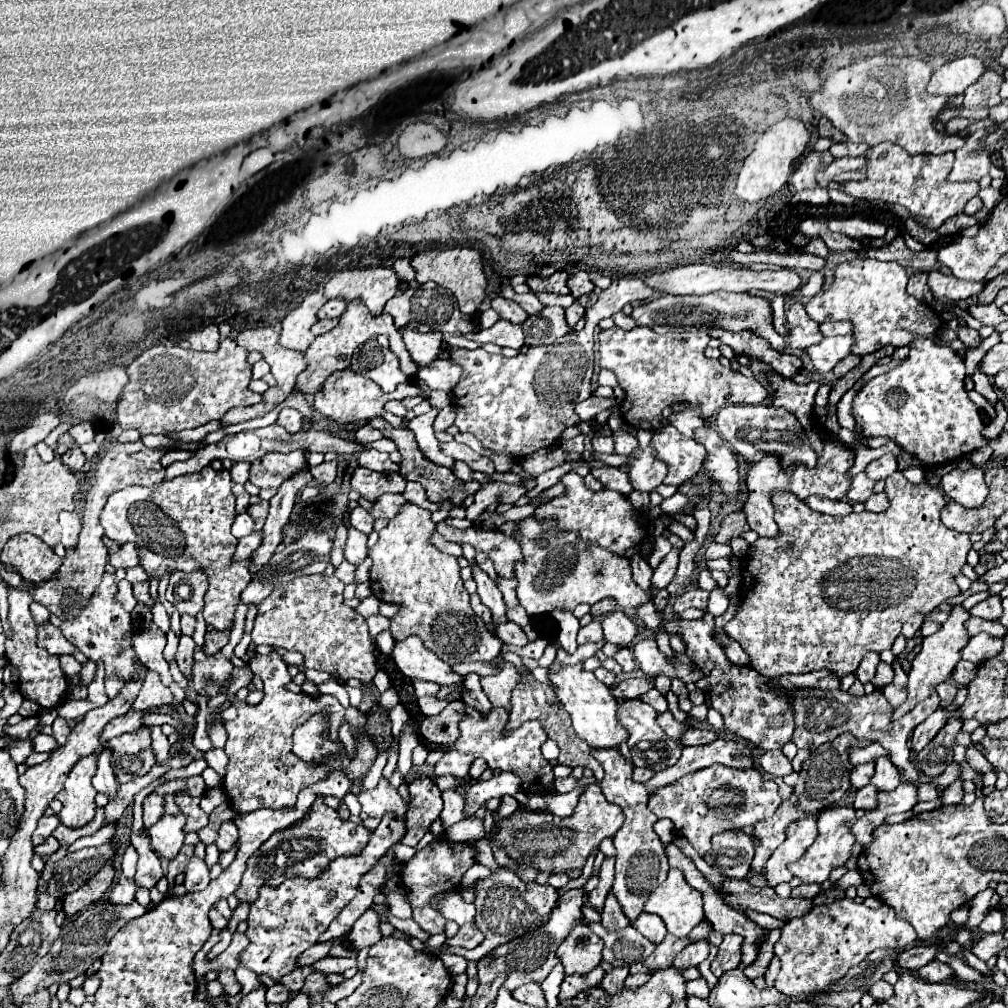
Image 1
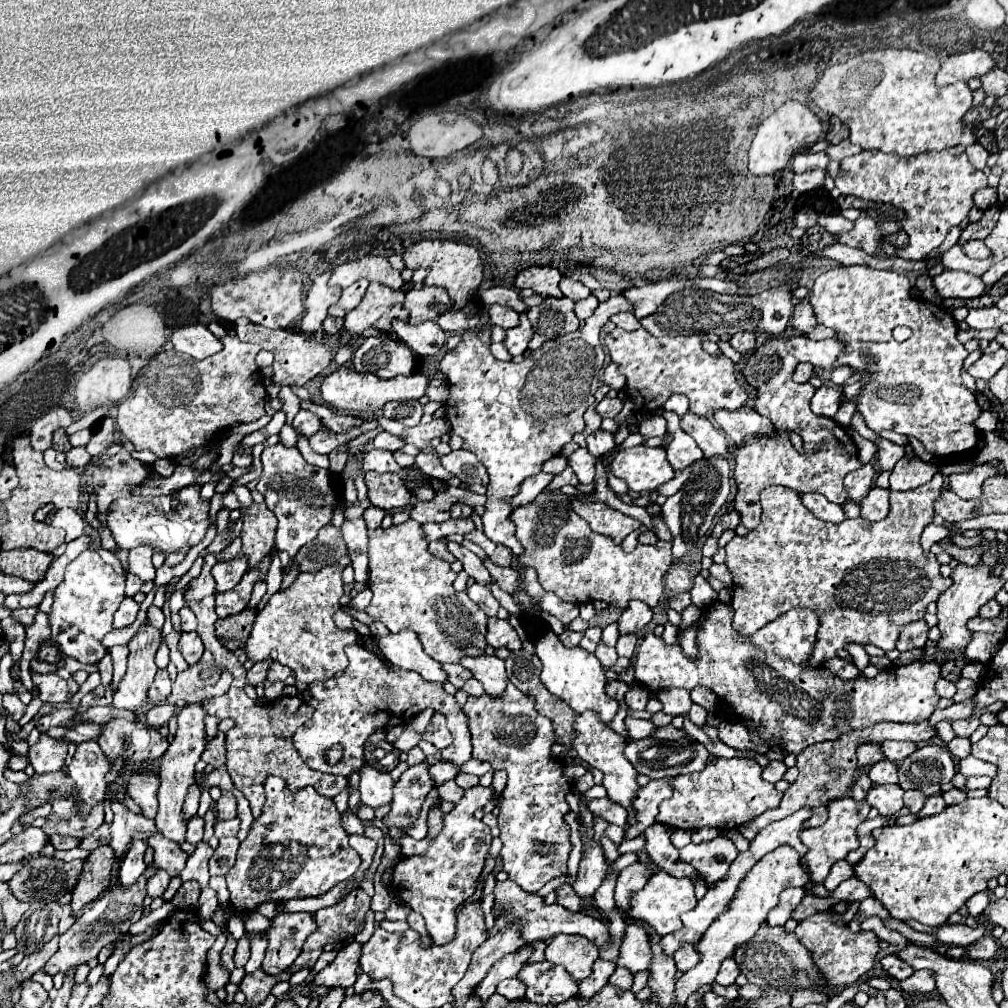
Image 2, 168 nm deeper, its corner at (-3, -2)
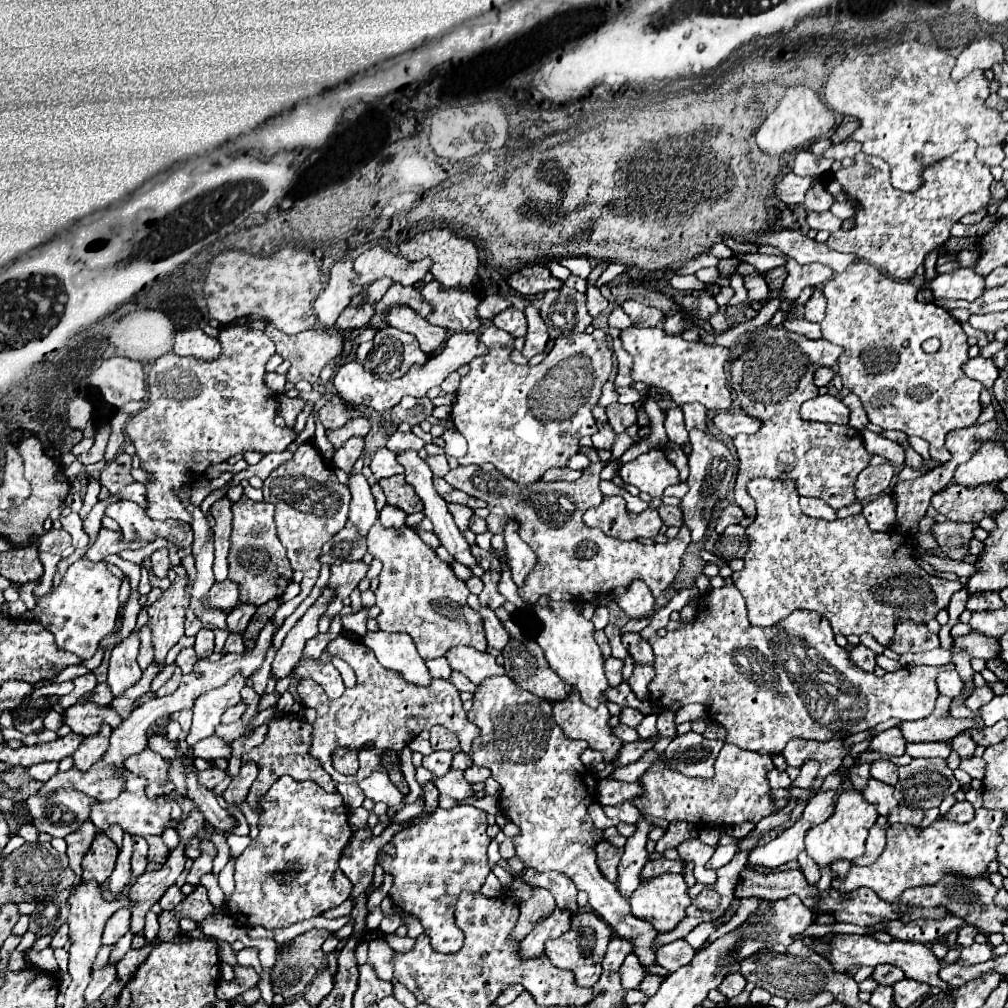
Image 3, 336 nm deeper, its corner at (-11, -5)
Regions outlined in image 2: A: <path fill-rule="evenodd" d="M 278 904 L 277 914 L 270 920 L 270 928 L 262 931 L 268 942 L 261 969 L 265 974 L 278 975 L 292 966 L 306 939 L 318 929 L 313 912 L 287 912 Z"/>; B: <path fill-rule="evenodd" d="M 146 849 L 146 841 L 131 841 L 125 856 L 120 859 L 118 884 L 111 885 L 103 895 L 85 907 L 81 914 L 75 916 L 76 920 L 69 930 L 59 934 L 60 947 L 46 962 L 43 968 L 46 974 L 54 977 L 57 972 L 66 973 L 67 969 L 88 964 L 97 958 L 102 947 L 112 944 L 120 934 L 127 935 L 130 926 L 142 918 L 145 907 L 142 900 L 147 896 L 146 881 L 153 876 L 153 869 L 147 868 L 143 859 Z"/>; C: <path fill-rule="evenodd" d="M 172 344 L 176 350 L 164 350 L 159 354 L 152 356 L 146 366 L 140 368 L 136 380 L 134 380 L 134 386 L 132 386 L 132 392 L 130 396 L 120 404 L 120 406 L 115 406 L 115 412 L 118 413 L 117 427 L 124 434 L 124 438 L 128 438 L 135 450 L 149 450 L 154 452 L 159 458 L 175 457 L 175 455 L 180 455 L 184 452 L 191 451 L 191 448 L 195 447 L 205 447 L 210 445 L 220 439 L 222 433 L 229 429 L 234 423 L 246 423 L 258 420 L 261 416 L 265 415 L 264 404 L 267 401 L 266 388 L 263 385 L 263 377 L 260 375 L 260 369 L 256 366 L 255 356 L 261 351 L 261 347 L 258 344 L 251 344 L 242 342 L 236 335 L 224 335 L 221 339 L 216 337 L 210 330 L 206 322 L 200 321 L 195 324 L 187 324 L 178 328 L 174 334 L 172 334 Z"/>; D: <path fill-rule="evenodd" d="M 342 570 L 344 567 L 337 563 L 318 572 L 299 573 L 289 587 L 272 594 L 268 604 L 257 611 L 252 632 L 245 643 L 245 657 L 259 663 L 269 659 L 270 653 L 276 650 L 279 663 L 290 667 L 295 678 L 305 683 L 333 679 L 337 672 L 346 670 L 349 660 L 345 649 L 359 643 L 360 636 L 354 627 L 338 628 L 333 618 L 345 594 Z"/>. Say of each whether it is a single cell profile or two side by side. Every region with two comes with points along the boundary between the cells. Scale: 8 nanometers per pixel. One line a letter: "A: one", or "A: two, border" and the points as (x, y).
A: one
B: two, border (147, 869), (128, 886), (118, 884)
C: two, border (221, 339), (222, 347), (204, 359), (196, 359), (189, 354), (176, 350)
D: one

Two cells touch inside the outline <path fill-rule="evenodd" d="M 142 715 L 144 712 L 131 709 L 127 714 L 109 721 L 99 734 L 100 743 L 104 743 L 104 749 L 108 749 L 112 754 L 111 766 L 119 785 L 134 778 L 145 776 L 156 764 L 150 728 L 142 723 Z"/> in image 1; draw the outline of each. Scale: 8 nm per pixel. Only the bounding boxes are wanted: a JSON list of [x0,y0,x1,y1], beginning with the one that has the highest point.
[[99,709,144,743],[104,725,156,785]]

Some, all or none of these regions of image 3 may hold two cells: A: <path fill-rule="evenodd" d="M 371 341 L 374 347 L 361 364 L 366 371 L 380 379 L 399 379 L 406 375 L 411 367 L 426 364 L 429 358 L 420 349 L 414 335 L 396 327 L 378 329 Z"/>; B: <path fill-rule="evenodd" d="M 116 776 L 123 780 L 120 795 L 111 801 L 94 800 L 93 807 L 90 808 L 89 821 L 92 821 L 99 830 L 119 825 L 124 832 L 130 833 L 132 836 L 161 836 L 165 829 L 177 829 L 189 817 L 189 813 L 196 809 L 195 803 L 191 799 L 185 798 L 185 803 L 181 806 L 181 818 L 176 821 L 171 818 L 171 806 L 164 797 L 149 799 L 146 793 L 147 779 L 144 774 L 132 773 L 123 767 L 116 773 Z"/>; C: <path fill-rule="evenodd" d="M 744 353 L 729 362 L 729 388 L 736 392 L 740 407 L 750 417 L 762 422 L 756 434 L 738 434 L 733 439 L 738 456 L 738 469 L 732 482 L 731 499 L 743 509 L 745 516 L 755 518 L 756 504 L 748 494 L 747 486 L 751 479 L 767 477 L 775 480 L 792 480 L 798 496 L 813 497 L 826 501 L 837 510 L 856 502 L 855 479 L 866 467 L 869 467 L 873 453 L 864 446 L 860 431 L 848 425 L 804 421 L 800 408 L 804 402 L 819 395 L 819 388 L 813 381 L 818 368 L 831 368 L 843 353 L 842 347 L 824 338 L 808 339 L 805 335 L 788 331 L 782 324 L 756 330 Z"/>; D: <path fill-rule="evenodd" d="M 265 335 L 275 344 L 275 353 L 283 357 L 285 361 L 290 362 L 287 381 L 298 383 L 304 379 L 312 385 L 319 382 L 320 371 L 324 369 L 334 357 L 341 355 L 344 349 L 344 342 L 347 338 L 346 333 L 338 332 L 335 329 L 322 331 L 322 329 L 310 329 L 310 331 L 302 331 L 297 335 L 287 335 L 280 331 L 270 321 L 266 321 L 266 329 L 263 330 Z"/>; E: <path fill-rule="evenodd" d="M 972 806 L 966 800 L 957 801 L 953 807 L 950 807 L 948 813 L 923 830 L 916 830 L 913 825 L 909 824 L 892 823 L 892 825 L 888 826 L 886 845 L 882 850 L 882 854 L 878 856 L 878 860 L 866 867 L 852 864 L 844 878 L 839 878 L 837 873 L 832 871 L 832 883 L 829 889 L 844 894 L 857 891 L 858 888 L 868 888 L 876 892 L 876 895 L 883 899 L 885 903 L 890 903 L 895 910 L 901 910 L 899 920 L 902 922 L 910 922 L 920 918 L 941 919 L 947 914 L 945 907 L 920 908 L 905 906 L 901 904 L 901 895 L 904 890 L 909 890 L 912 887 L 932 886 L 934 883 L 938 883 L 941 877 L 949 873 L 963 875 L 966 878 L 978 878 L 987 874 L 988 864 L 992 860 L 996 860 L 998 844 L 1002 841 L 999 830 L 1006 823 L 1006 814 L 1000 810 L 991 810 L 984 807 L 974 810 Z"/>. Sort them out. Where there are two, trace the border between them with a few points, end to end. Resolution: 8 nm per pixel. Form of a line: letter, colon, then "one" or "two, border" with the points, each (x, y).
A: one
B: one
C: one
D: one
E: two, border (975, 810), (973, 817), (967, 822), (961, 823), (942, 817)

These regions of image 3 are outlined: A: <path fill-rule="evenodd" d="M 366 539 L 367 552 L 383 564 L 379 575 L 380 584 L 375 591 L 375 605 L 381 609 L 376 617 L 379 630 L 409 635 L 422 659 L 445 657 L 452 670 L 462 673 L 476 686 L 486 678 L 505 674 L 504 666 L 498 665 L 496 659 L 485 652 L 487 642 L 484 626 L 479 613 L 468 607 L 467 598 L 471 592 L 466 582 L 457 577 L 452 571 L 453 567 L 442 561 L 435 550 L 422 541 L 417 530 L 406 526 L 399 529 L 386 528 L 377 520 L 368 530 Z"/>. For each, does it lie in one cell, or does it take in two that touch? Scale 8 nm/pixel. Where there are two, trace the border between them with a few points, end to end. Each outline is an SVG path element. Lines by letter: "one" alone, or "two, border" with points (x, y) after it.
A: two, border (484, 652), (472, 646), (456, 645), (445, 656)

